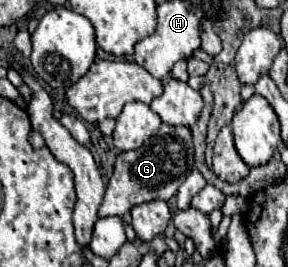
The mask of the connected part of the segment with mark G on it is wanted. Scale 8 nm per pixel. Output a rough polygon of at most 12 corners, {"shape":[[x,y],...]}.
{"shape":[[162,124],[120,152],[98,216],[170,200],[190,168],[192,132]]}

